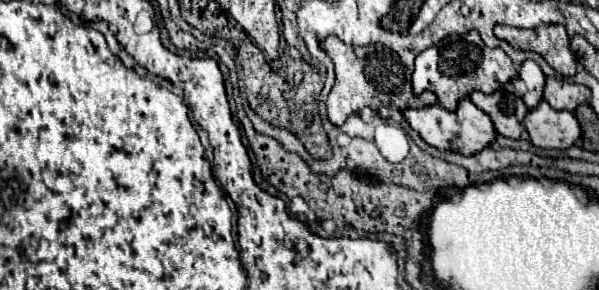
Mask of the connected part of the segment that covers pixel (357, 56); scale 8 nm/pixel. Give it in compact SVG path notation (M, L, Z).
M328 37L326 41L322 41L322 49L330 55L336 67L336 83L326 101L328 119L332 125L342 125L350 115L360 113L364 107L370 107L372 111L378 111L380 107L392 107L404 111L404 109L438 105L438 97L434 97L434 93L430 91L414 95L412 75L392 49L386 49L382 45L352 47L344 45L338 37Z

